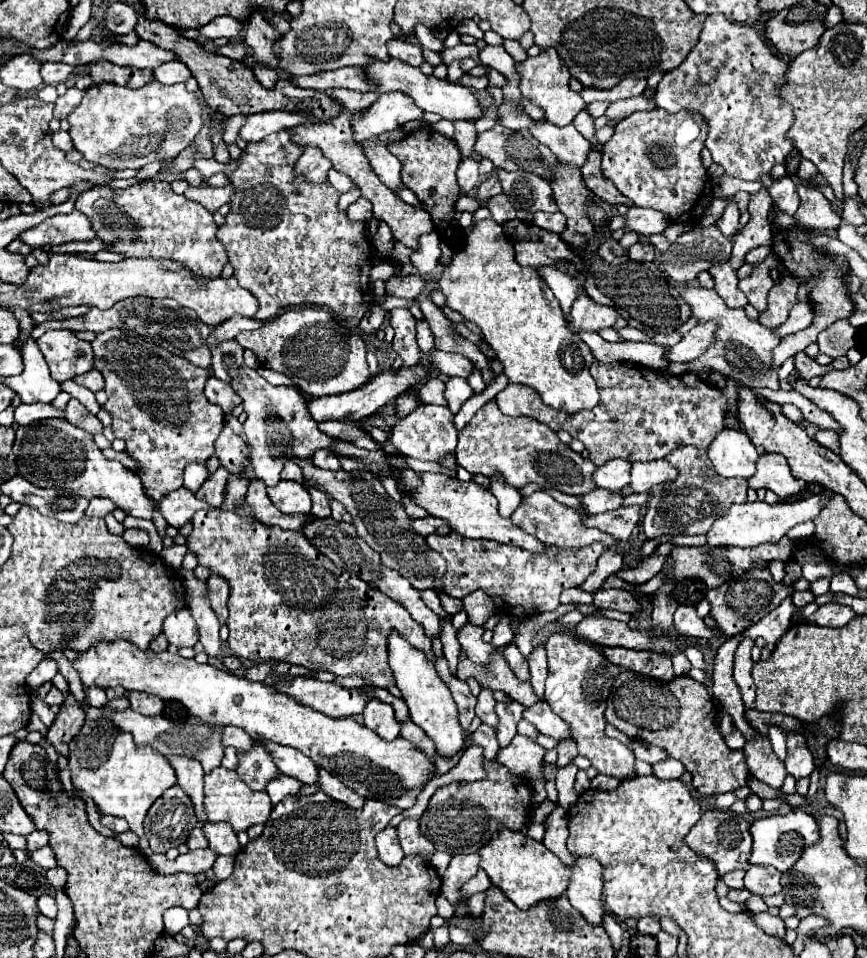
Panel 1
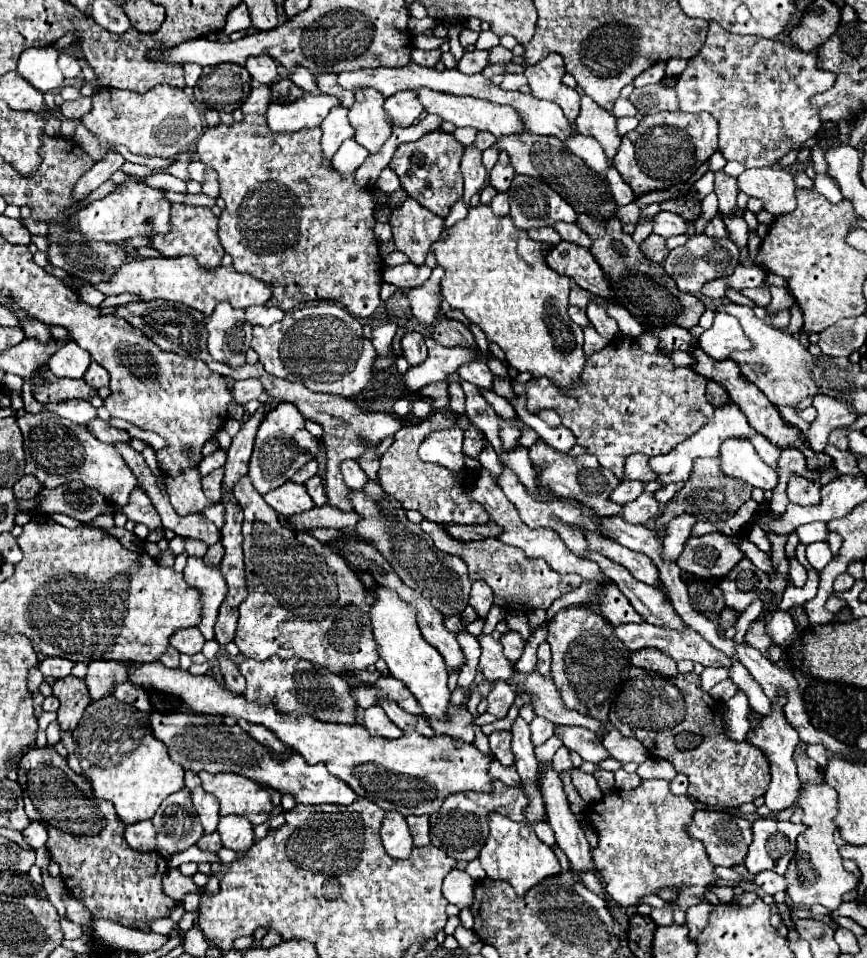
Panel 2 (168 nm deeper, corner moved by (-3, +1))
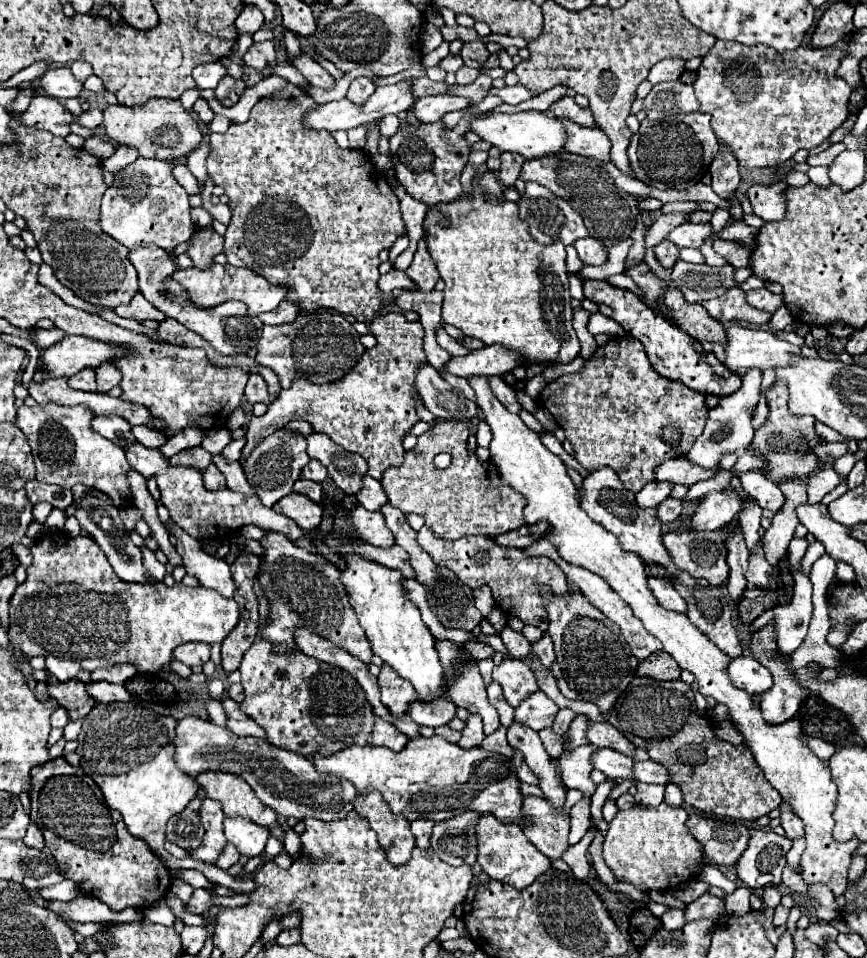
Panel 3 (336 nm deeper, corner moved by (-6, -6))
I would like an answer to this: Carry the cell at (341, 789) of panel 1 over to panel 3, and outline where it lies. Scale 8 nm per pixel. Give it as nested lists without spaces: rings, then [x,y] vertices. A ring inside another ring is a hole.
[[[185,716],[175,728],[177,768],[187,776],[195,778],[199,772],[229,772],[241,776],[257,794],[257,798],[283,816],[295,818],[319,818],[319,820],[341,820],[353,810],[357,796],[355,786],[337,776],[321,776],[313,764],[299,752],[277,748],[259,738],[235,736],[229,728],[221,728],[211,720],[197,716]]]

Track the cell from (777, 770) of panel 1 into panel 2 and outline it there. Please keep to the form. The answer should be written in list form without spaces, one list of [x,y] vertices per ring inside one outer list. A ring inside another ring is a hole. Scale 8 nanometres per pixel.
[[[776,611],[774,617],[770,619],[770,623],[766,625],[766,631],[768,631],[768,635],[770,635],[778,645],[782,645],[782,643],[796,631],[796,625],[794,625],[790,613]]]

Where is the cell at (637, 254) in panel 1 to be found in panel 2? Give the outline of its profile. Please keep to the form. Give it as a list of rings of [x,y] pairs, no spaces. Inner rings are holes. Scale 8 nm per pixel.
[[[650,235],[648,239],[644,239],[644,243],[640,245],[640,251],[650,259],[650,261],[656,261],[656,263],[662,263],[664,257],[668,255],[668,249],[666,249],[666,239],[660,237],[660,235]]]

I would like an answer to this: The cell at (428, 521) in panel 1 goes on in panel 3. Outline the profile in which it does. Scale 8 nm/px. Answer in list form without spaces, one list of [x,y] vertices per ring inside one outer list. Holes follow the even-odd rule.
[[[533,524],[533,526],[521,526],[517,530],[499,534],[493,538],[493,542],[501,544],[501,546],[515,546],[515,548],[527,548],[529,544],[533,544],[537,538],[543,536],[543,532],[547,530],[547,524]]]

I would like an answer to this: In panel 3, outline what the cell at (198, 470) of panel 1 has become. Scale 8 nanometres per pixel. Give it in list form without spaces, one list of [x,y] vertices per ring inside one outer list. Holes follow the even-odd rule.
[[[239,438],[239,440],[231,440],[231,442],[229,442],[229,444],[223,448],[221,456],[223,456],[227,462],[235,462],[235,460],[239,460],[243,444],[245,444],[245,438]]]

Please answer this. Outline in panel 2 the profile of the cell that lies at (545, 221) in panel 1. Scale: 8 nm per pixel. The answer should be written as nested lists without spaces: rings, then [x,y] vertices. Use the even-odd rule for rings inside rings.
[[[556,223],[554,229],[556,229],[556,231],[562,235],[562,239],[568,241],[568,243],[576,243],[576,245],[586,247],[586,249],[592,247],[590,237],[588,237],[576,223]]]

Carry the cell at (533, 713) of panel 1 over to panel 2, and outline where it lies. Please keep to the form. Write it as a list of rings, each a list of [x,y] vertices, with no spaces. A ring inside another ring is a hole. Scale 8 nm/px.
[[[558,725],[556,733],[562,735],[562,743],[568,749],[576,751],[584,761],[598,765],[598,763],[602,763],[604,759],[610,757],[610,753],[602,745],[602,739],[598,739],[596,733],[588,733],[588,729]]]

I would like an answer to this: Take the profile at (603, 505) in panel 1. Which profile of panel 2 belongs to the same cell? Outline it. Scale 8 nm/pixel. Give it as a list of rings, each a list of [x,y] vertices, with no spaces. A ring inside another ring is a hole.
[[[622,481],[616,491],[610,495],[610,499],[614,503],[620,503],[620,505],[626,505],[630,501],[634,501],[636,497],[640,497],[644,493],[644,485],[642,481]]]

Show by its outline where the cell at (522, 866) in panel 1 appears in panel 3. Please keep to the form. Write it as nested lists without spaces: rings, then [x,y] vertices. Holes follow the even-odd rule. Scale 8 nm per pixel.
[[[483,814],[479,824],[477,824],[477,840],[479,840],[479,852],[477,852],[477,862],[481,864],[483,872],[493,878],[493,880],[501,880],[507,882],[509,886],[513,886],[515,890],[525,890],[527,886],[531,886],[535,882],[537,876],[549,872],[551,860],[547,856],[543,856],[523,834],[521,826],[517,824],[505,824],[501,820],[497,820],[493,814]]]

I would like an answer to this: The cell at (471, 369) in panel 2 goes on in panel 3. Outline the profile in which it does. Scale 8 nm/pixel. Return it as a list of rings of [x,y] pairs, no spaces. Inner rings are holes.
[[[489,376],[487,382],[491,384],[491,390],[493,390],[493,394],[497,396],[497,400],[499,400],[509,412],[519,414],[521,406],[519,406],[519,402],[517,402],[517,398],[515,398],[515,392],[513,392],[499,376]]]

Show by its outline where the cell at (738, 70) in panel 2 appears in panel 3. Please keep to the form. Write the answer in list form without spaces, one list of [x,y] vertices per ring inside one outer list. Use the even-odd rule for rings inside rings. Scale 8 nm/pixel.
[[[717,40],[703,58],[697,70],[697,80],[693,82],[695,96],[699,100],[699,112],[711,114],[711,126],[717,138],[727,148],[731,148],[739,164],[747,168],[777,166],[793,158],[793,154],[801,148],[809,150],[813,146],[823,144],[829,134],[847,120],[847,102],[851,88],[845,80],[835,76],[835,70],[839,68],[843,56],[845,50],[839,50],[835,46],[823,50],[805,46],[781,54],[775,48],[763,44],[745,46],[739,42]]]

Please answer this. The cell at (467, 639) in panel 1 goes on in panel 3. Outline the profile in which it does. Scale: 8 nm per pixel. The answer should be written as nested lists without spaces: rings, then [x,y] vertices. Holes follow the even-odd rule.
[[[505,658],[501,664],[493,668],[493,680],[501,684],[503,694],[511,706],[519,706],[519,702],[537,690],[537,682],[533,672],[523,660]]]

